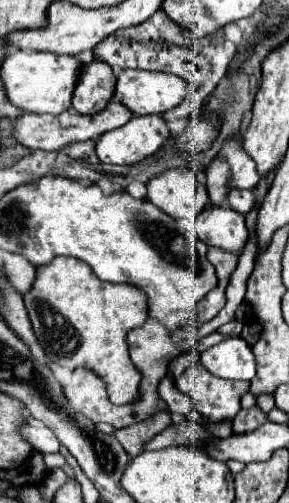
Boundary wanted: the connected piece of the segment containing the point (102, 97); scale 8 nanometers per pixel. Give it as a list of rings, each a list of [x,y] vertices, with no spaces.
[[[94,59],[82,69],[78,87],[74,91],[72,107],[82,115],[100,113],[112,99],[116,87],[116,77],[110,65]]]

